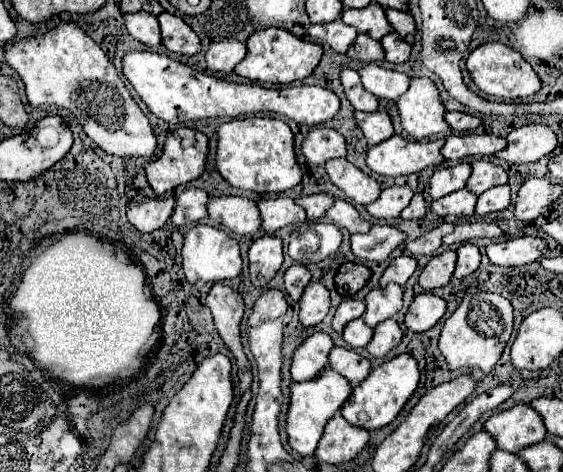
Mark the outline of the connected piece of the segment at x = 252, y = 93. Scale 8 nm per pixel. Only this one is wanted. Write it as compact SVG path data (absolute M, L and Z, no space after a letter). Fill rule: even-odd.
M132 50L122 56L124 76L130 80L132 88L138 92L148 110L168 124L184 124L190 120L204 118L238 118L258 112L274 112L292 118L298 124L318 126L332 120L340 108L340 98L320 86L288 86L288 88L262 88L258 84L234 84L228 80L218 80L204 72L198 72L178 60L162 56L150 50Z

